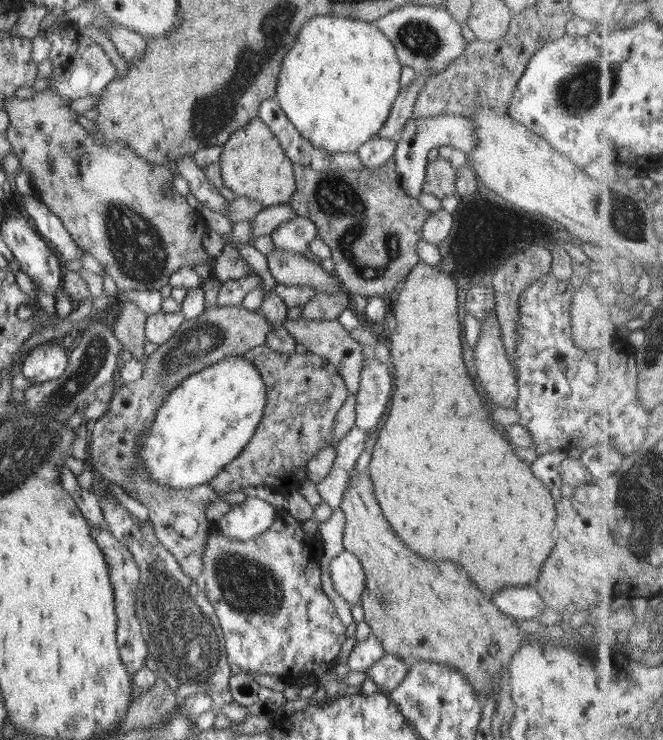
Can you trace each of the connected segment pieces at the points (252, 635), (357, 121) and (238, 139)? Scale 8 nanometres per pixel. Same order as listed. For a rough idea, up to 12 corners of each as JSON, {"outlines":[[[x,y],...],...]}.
{"outlines":[[[288,510],[211,526],[201,585],[227,662],[324,674],[346,626]],[[314,16],[276,96],[313,145],[384,126],[402,65],[373,23]],[[258,116],[230,135],[223,184],[263,208],[295,193],[293,163]]]}

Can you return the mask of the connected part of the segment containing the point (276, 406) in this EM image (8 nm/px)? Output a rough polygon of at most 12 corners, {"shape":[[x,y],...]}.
{"shape":[[245,351],[267,395],[250,443],[208,483],[290,488],[349,396],[314,353]]}

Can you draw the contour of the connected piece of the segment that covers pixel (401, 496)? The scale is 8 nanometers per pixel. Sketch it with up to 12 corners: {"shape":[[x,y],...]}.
{"shape":[[454,279],[392,297],[369,463],[410,550],[535,585],[556,501],[468,376]]}

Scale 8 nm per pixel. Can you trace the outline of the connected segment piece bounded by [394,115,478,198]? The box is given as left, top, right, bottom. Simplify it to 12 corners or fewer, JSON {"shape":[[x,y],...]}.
{"shape":[[468,117],[410,118],[396,140],[400,186],[422,192],[430,150],[478,144]]}

